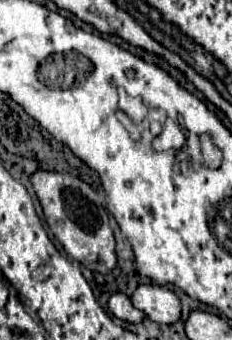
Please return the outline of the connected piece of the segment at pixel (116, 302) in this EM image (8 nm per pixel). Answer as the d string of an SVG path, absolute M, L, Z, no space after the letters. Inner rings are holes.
M113 294L109 298L109 310L115 318L125 320L125 322L133 322L133 324L137 324L145 318L145 314L141 310L133 308L129 296L125 296L125 294Z

